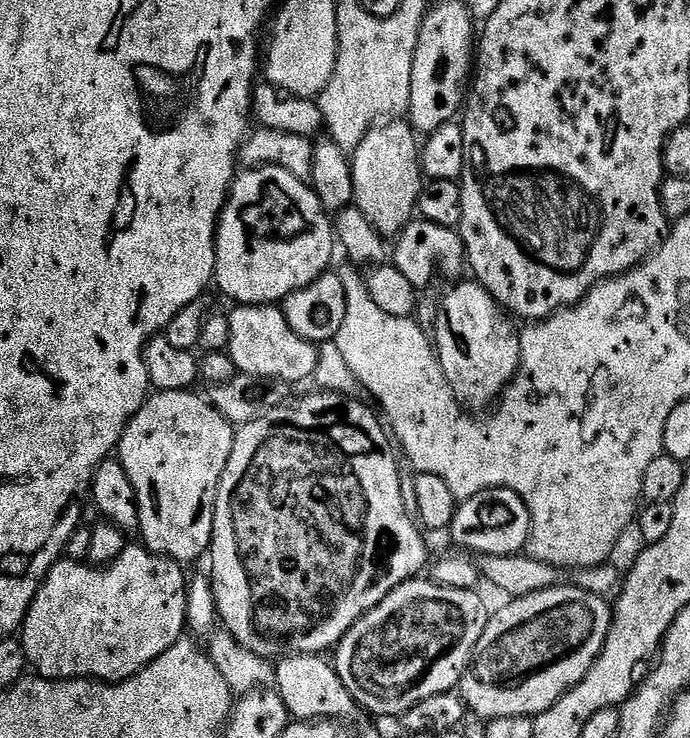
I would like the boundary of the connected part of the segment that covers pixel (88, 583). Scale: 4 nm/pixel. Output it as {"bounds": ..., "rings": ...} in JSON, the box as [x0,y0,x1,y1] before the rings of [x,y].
{"bounds":[22,546,190,682],"rings":[[[143,546],[126,547],[122,550],[122,554],[118,554],[116,561],[103,566],[93,566],[87,562],[62,558],[46,574],[22,625],[22,643],[24,653],[28,655],[31,671],[37,677],[46,680],[99,680],[101,682],[119,682],[138,674],[146,666],[150,666],[150,662],[166,654],[166,650],[170,650],[170,646],[174,646],[174,642],[178,642],[185,635],[188,623],[187,598],[190,580],[188,576],[184,577],[184,572],[185,569],[175,560],[154,554]]]}

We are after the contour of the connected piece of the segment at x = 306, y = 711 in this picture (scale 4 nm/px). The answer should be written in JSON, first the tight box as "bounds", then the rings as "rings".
{"bounds":[275,654,358,722],"rings":[[[320,654],[311,656],[285,656],[275,665],[275,691],[280,693],[282,702],[286,702],[289,717],[300,722],[314,720],[347,721],[347,716],[358,712],[356,699],[346,690],[342,678],[331,663],[324,661]]]}

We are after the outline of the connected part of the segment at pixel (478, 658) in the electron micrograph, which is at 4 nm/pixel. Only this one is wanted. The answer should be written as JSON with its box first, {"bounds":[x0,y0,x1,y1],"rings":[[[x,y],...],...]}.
{"bounds":[458,586,613,722],"rings":[[[557,586],[541,592],[531,592],[525,596],[517,596],[507,601],[505,608],[500,608],[488,617],[488,625],[476,647],[476,655],[468,673],[458,685],[458,691],[467,704],[473,717],[485,722],[498,718],[514,718],[515,716],[540,716],[558,698],[562,698],[594,666],[598,654],[602,654],[602,646],[608,637],[612,625],[613,605],[603,596],[595,596],[585,588]]]}

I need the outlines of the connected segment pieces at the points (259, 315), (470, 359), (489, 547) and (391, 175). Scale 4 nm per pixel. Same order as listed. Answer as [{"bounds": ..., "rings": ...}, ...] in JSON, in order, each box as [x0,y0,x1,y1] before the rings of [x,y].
[{"bounds":[226,304,318,386],"rings":[[[245,304],[233,307],[230,322],[230,342],[226,349],[234,358],[237,373],[285,380],[296,386],[299,380],[311,381],[318,366],[318,348],[312,341],[294,334],[279,307],[266,304]]]},{"bounds":[434,282,520,410],"rings":[[[475,282],[464,283],[457,283],[449,291],[440,308],[434,347],[461,405],[468,410],[484,410],[480,408],[495,405],[516,378],[520,369],[520,332],[512,325],[513,317],[487,290]]]},{"bounds":[450,489,532,556],"rings":[[[487,489],[474,494],[457,507],[450,535],[457,549],[475,554],[494,554],[495,556],[515,556],[529,547],[532,534],[532,519],[524,499],[510,489]]]},{"bounds":[351,118,426,238],"rings":[[[396,118],[391,122],[381,123],[379,126],[371,128],[362,138],[362,146],[351,153],[352,177],[354,178],[354,206],[370,218],[370,222],[380,231],[381,234],[389,238],[400,235],[400,231],[411,224],[418,212],[420,203],[420,191],[426,183],[424,169],[420,166],[421,141],[418,139],[411,123],[403,119]]]}]

